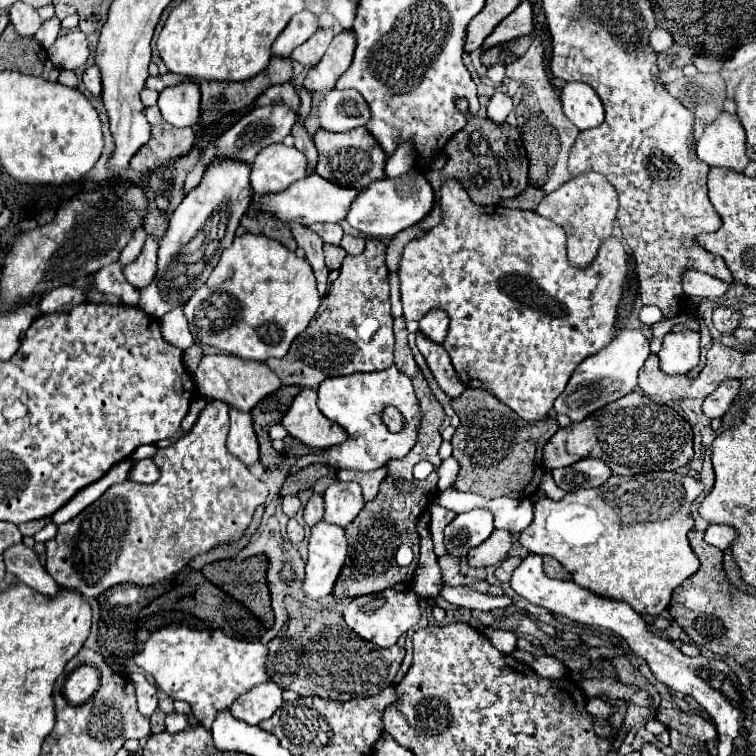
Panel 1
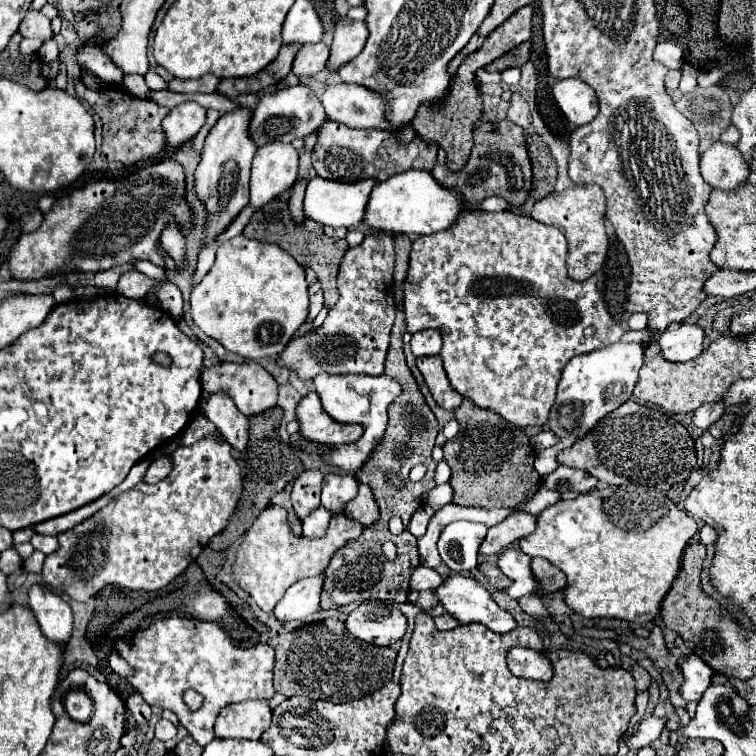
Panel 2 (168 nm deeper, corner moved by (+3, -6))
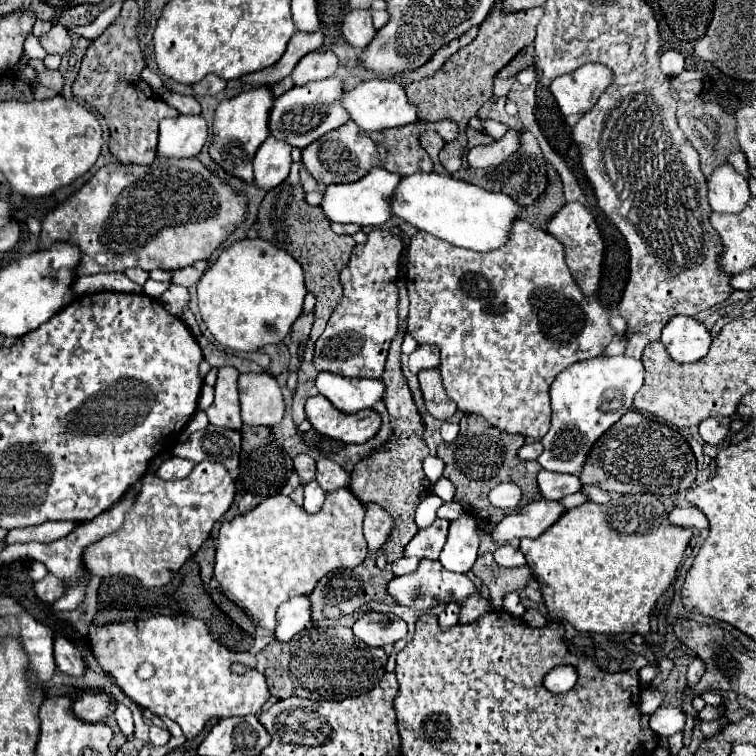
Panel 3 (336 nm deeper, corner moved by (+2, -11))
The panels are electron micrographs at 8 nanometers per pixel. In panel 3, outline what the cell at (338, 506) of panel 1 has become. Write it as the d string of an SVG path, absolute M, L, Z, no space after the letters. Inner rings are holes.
M318 459L316 467L318 467L316 469L316 481L326 493L350 487L350 483L348 483L350 477L338 463L334 463L330 459Z

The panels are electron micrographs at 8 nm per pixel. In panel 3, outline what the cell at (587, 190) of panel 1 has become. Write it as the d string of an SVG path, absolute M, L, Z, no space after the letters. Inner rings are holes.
M566 203L558 213L552 215L552 219L546 225L546 231L552 233L560 243L564 243L566 249L566 265L572 271L574 281L584 291L584 295L592 295L598 289L600 271L602 271L602 255L604 255L604 243L598 231L598 225L594 221L594 215L588 207L582 203Z

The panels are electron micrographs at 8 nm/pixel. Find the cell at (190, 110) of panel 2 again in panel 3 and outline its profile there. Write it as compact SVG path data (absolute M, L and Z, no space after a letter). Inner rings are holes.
M178 115L176 119L162 119L156 157L176 157L176 159L196 157L204 147L206 137L208 137L208 127L202 115Z

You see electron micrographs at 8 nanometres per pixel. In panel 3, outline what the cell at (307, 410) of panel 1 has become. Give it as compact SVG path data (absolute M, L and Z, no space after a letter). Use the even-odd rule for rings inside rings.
M322 395L306 401L306 419L312 423L316 433L342 443L366 443L380 427L380 417L374 409L366 409L356 415L342 415Z

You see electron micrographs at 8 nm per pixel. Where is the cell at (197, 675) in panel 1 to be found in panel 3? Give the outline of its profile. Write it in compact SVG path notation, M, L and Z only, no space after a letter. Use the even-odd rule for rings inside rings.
M156 615L150 619L136 619L136 621L126 621L126 623L112 623L106 627L96 627L90 625L90 639L92 639L92 649L94 657L98 659L100 667L110 673L116 681L116 685L140 707L150 709L158 717L170 717L176 721L186 739L198 737L204 727L212 719L222 719L222 717L232 717L232 715L248 715L248 713L258 713L270 699L270 691L266 685L266 679L262 673L254 669L256 657L252 653L236 653L220 643L216 643L202 619L190 617L190 615L178 615L178 617L168 617L168 615ZM140 663L152 663L156 667L154 677L148 681L142 681L136 677L136 667ZM232 663L244 663L250 667L246 675L234 675L230 671Z

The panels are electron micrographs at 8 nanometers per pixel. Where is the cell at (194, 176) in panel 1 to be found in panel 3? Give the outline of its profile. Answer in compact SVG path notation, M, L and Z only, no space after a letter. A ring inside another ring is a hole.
M164 91L160 93L160 97L164 99L164 103L176 107L180 113L188 113L188 115L198 115L202 109L200 109L200 103L196 101L196 97L192 95L178 95L174 91Z

